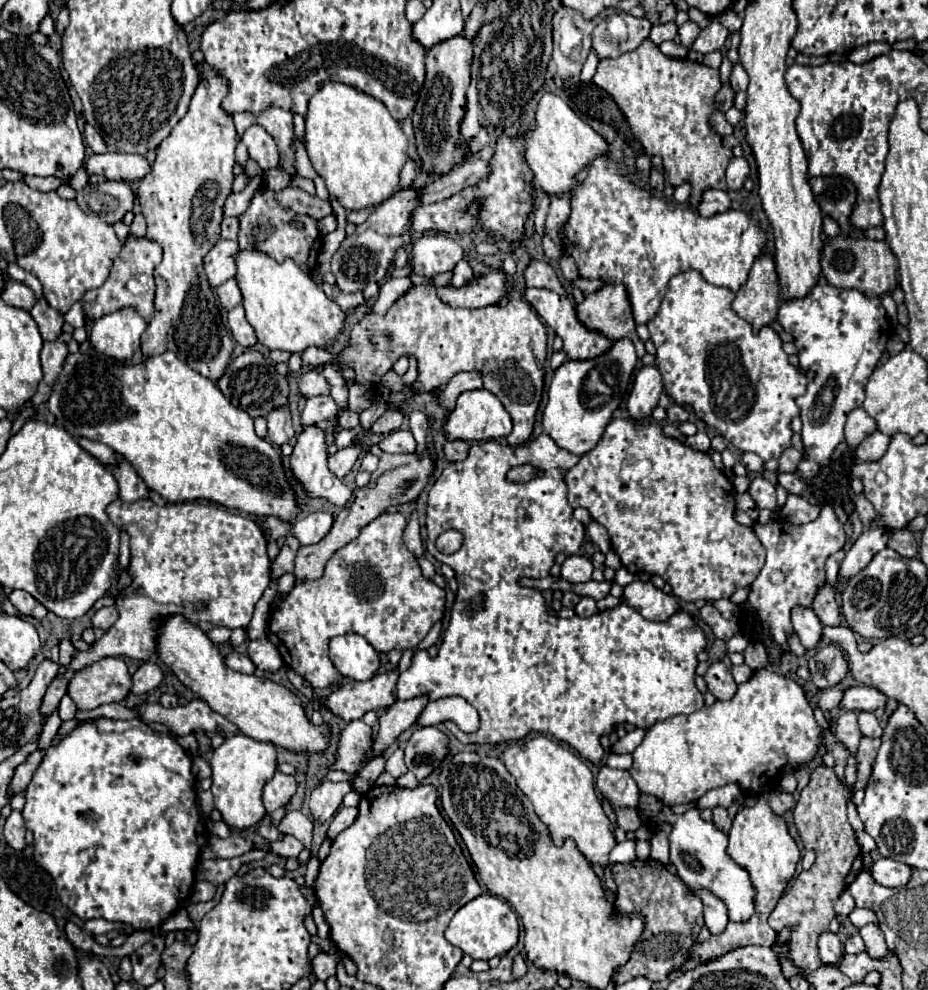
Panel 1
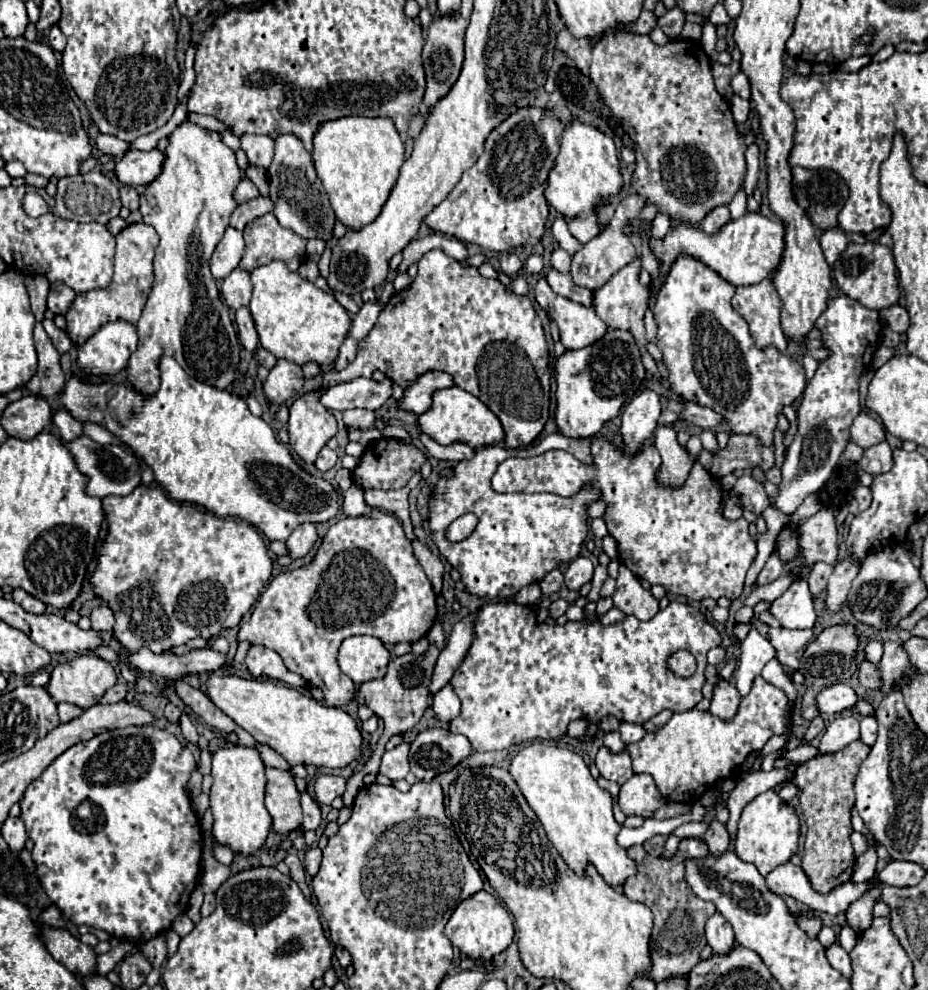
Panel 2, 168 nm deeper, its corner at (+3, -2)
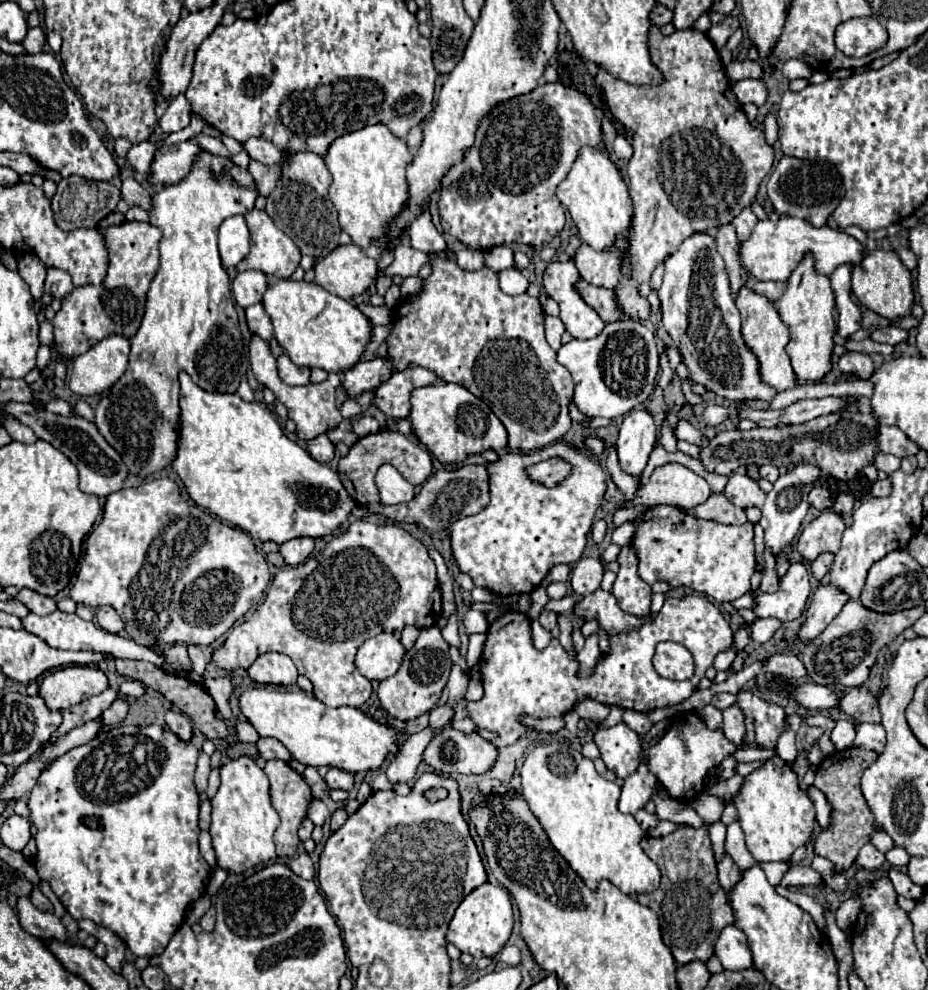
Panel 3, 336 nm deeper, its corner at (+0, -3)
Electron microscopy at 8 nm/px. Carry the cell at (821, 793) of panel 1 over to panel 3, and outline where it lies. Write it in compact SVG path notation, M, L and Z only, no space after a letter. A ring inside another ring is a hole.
M848 748L844 752L836 752L832 756L826 756L816 772L816 780L814 786L818 786L830 806L832 806L832 828L826 832L820 832L820 836L816 838L814 850L818 856L830 858L836 866L838 872L846 870L858 856L858 850L870 842L870 836L878 830L876 820L864 800L864 794L860 790L860 776L864 772L864 768L868 768L874 760L878 758L878 754L874 750L864 750L864 748Z

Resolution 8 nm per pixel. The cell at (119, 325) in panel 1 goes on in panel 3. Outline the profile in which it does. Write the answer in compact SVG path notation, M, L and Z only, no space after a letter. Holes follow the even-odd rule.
M108 336L72 362L70 388L80 396L94 396L110 388L126 370L130 340Z

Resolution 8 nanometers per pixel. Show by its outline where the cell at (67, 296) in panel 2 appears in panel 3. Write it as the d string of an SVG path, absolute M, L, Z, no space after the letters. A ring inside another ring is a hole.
M48 268L44 292L48 292L54 298L64 298L72 288L74 288L74 284L72 284L72 278L68 276L68 272L58 270L58 268Z

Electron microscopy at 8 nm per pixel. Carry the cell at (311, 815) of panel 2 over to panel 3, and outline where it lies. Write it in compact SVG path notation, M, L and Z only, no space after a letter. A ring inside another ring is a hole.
M312 800L310 808L308 808L308 818L316 824L316 826L322 826L326 822L326 818L330 816L326 804L322 800Z

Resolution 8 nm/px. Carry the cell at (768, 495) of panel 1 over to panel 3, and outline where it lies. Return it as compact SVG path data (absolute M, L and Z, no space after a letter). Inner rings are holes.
M734 472L728 478L724 494L732 504L736 504L740 508L748 508L748 506L762 508L764 498L766 498L766 494L758 488L758 484L754 480L748 478L746 474L740 474L740 472Z

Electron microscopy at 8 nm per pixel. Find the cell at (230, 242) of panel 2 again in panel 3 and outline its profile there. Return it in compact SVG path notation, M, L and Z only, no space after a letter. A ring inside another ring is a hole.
M244 216L226 218L220 226L220 258L224 268L236 266L250 250L250 232L246 228Z

